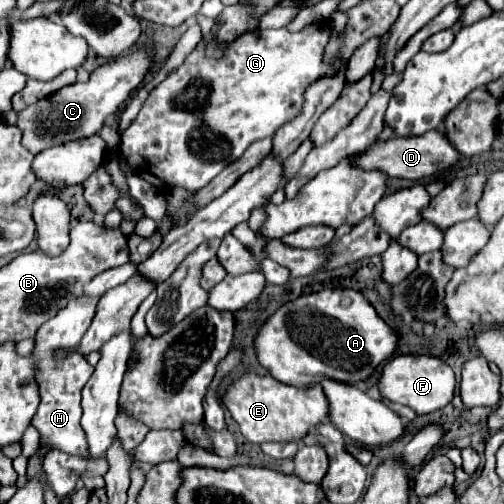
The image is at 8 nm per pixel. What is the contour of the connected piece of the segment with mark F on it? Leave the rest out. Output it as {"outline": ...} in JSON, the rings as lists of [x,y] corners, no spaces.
{"outline":[[[396,355],[382,365],[382,373],[378,379],[378,391],[386,401],[406,405],[416,411],[416,415],[426,415],[446,407],[454,397],[454,371],[440,359],[432,355]]]}

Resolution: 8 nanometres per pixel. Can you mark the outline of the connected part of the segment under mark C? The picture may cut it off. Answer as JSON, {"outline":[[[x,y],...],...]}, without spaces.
{"outline":[[[140,45],[136,51],[118,57],[106,65],[92,71],[86,83],[74,83],[58,89],[50,97],[44,97],[32,105],[26,105],[18,113],[18,127],[22,131],[22,147],[38,155],[46,147],[62,145],[66,141],[84,139],[100,133],[104,121],[118,111],[118,107],[128,99],[130,91],[138,87],[146,71],[154,63],[154,51],[150,45]]]}

